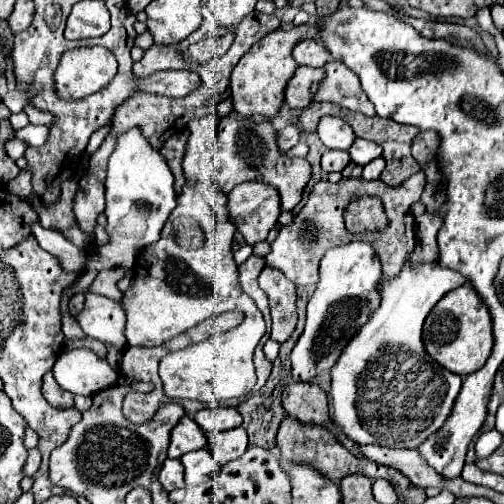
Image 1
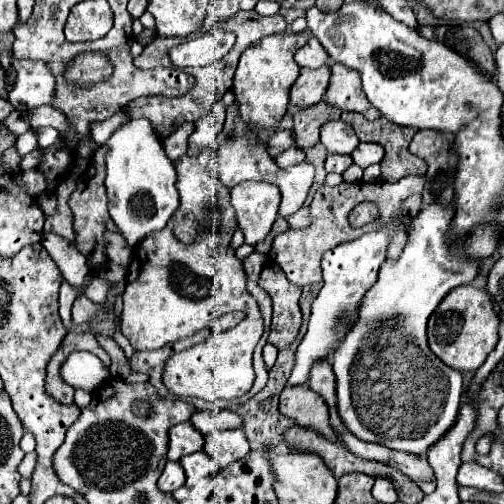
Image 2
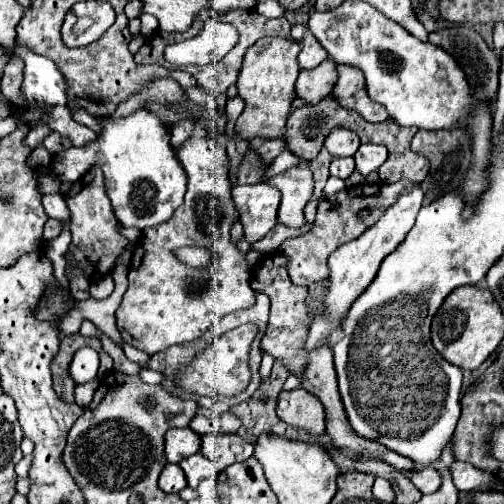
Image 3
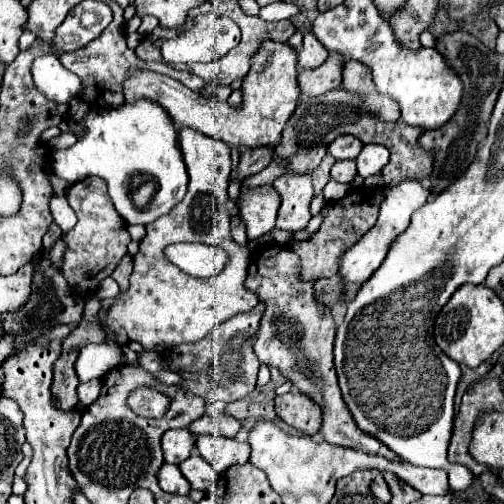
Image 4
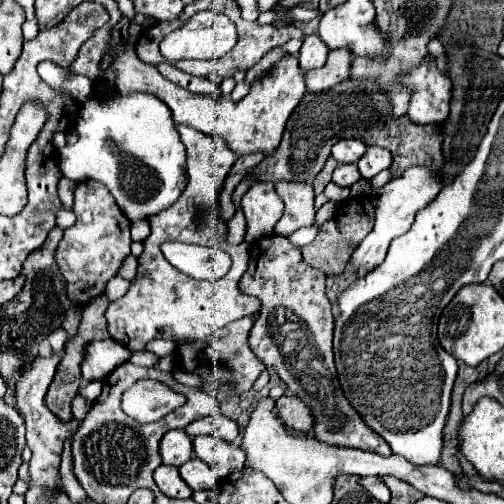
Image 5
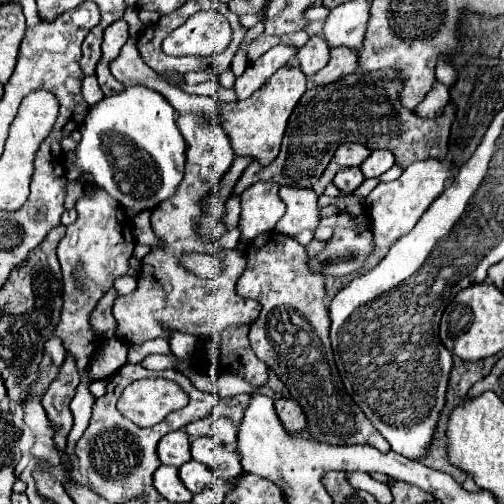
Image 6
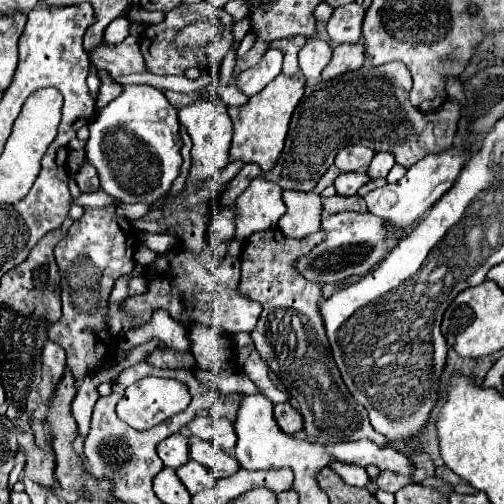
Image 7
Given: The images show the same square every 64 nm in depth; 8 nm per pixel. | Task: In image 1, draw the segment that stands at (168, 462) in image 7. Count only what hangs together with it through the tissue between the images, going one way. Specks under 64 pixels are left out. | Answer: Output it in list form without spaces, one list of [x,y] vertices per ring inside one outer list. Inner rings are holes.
[[[184,416],[174,430],[170,432],[170,448],[168,448],[168,458],[180,458],[186,452],[206,448],[206,436],[204,432],[194,424],[190,416]]]

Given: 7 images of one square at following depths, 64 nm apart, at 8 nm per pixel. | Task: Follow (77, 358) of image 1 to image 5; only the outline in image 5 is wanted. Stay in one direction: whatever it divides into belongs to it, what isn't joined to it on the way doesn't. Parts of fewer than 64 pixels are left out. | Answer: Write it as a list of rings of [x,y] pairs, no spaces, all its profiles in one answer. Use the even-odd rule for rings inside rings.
[[[108,338],[102,342],[92,342],[86,346],[82,360],[82,378],[84,380],[104,380],[110,372],[114,372],[120,364],[130,360],[130,350],[116,340]]]

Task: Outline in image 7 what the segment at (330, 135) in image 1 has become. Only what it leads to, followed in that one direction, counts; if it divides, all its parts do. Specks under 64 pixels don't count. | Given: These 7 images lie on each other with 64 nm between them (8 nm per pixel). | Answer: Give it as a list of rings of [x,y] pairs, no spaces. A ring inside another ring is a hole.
[[[346,146],[336,156],[336,166],[342,172],[366,172],[376,152],[364,146]]]

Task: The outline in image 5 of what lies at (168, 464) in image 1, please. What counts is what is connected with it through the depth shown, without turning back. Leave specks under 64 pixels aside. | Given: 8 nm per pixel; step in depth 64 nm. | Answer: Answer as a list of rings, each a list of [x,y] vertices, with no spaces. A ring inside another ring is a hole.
[[[160,466],[154,472],[154,482],[160,488],[160,492],[164,492],[170,498],[190,498],[192,490],[188,488],[188,484],[184,484],[184,480],[180,480],[178,468],[174,466]]]

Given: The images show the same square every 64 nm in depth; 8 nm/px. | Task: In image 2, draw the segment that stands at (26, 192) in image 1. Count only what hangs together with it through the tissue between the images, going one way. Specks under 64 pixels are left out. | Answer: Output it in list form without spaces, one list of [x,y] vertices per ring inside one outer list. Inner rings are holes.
[[[30,170],[30,172],[22,172],[22,182],[26,186],[26,190],[32,196],[40,196],[46,192],[48,184],[46,184],[46,176],[40,170]]]

